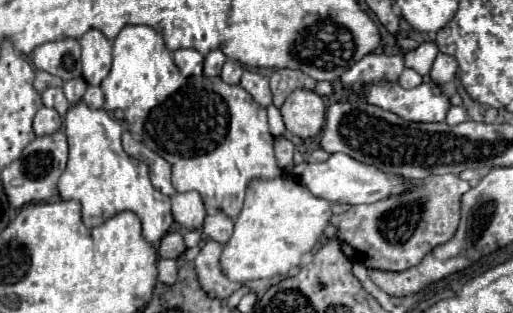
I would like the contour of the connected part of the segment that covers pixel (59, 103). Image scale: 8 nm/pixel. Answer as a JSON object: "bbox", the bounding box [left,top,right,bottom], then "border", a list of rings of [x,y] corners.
{"bbox":[42,87,70,115],"border":[[[48,87],[44,93],[42,93],[42,101],[46,107],[52,107],[56,109],[60,115],[64,115],[68,109],[70,109],[70,103],[66,101],[64,93],[60,87]]]}

